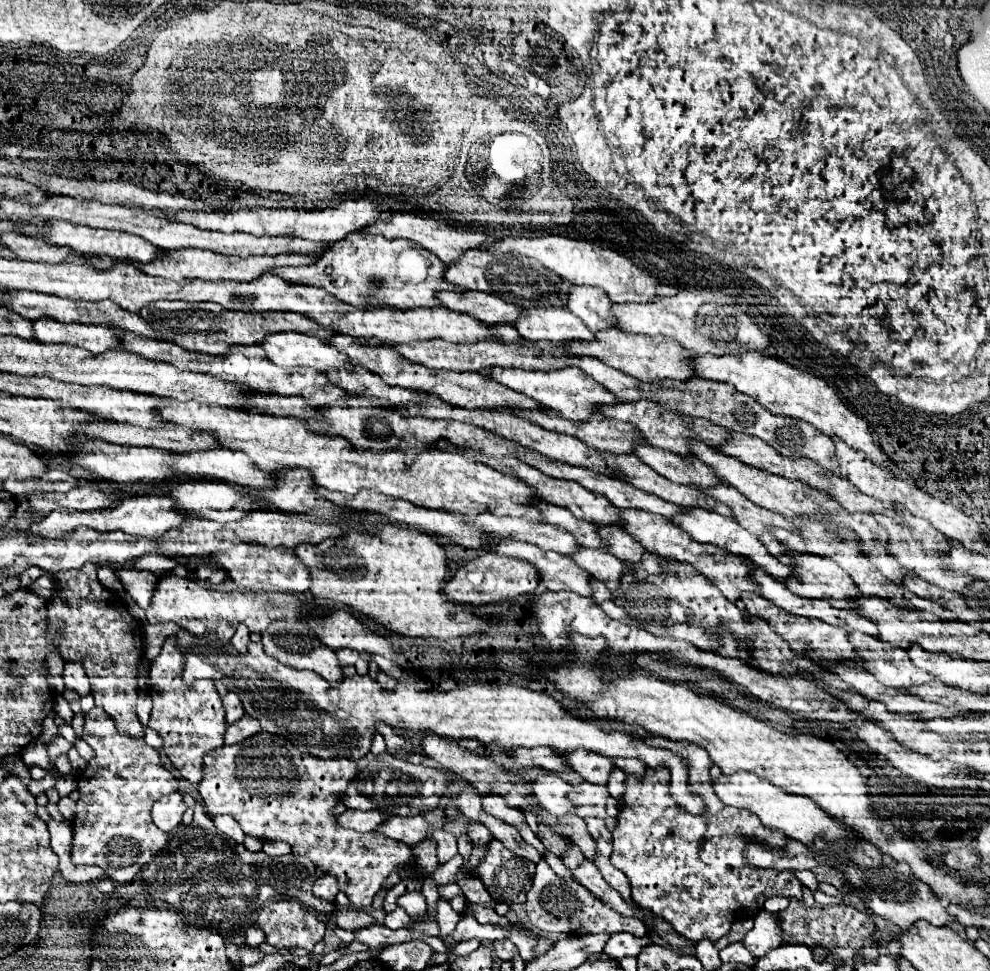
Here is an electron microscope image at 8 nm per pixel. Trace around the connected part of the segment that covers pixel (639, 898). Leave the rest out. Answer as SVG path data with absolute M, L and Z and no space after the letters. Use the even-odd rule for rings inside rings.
M665 764L655 769L647 767L641 778L633 775L626 777L625 785L627 782L632 784L626 786L623 801L619 801L617 827L613 831L611 863L627 875L631 883L633 901L637 905L651 909L653 915L671 923L671 927L679 935L699 943L703 939L717 941L725 937L731 929L731 923L737 919L749 919L749 917L753 919L757 913L751 913L751 911L757 911L757 909L763 911L763 903L771 895L801 899L803 885L791 871L757 869L745 863L745 857L743 857L748 843L759 842L781 849L787 845L787 835L781 835L781 831L771 831L751 811L727 807L721 801L717 801L715 795L710 795L714 793L711 783L695 783L695 785L690 783L690 792L705 798L705 813L691 815L683 807L677 807L673 799L669 797L671 796L669 781L670 771ZM737 873L739 873L739 883L731 883Z

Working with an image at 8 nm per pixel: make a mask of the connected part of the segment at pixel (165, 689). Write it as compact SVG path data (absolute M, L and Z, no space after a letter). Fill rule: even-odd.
M171 637L163 643L159 657L153 659L149 667L149 695L153 697L149 727L163 739L163 751L169 757L171 765L181 773L181 777L191 783L199 783L203 771L203 755L223 745L227 729L225 709L211 679L183 685L181 673L185 665L185 655L181 655L173 641L175 639Z

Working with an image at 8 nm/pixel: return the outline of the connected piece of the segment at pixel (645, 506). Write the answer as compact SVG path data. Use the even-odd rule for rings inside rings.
M531 451L529 455L523 455L519 457L521 461L533 465L535 469L543 471L545 475L551 475L551 477L561 477L561 479L569 479L569 481L577 481L579 485L583 485L585 489L593 491L593 493L599 493L599 495L605 495L615 507L621 507L621 509L643 509L643 511L649 511L649 513L655 513L655 515L661 515L665 519L673 519L673 515L677 515L677 511L681 511L681 507L673 505L673 503L667 503L663 499L659 499L657 495L651 495L647 491L641 491L637 487L633 487L631 483L625 483L621 479L615 479L615 477L607 477L607 475L601 475L601 473L595 473L595 471L589 471L589 469L583 469L583 467L573 467L573 465L567 465L567 463L555 463L547 457L541 457L537 451Z

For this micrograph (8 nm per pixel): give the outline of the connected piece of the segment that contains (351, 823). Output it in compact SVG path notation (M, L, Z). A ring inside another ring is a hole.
M345 811L337 817L337 823L341 827L349 827L353 831L373 831L377 825L381 825L387 819L387 813L383 811Z

